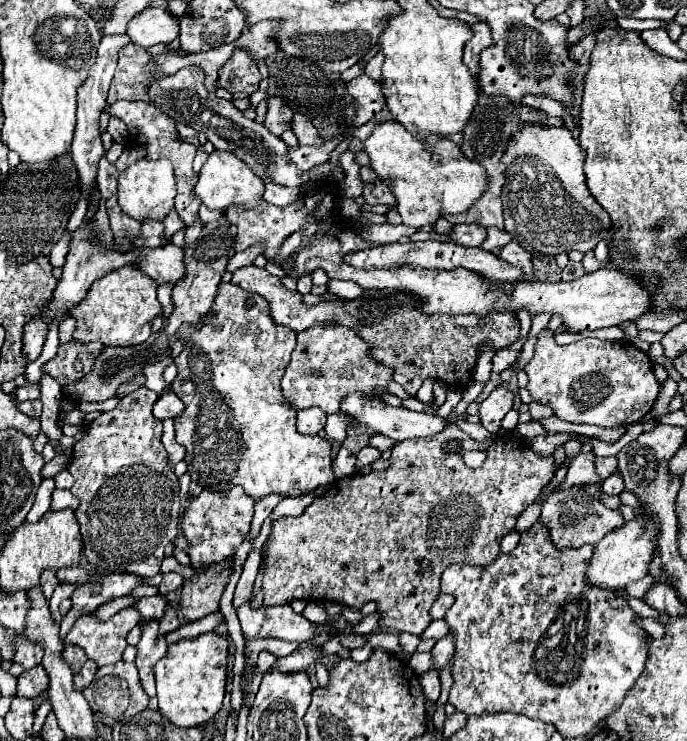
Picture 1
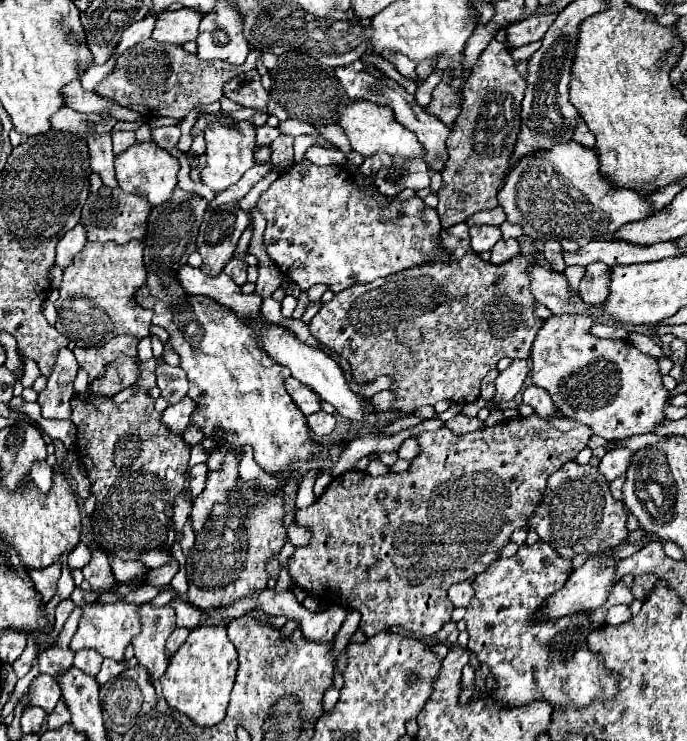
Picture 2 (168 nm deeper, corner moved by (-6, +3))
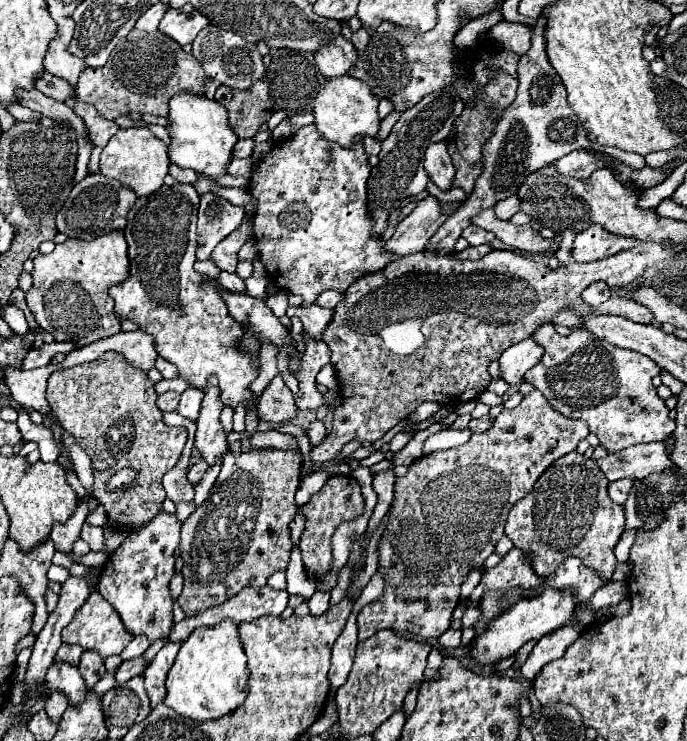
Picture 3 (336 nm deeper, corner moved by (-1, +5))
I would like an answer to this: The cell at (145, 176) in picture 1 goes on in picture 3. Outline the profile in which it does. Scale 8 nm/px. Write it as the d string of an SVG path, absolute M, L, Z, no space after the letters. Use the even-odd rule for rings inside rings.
M141 125L119 129L103 147L103 153L101 153L101 173L105 177L121 181L125 187L131 187L137 193L137 197L151 195L163 185L169 163L171 161L167 155L167 145L161 139L157 139L147 127L141 127Z

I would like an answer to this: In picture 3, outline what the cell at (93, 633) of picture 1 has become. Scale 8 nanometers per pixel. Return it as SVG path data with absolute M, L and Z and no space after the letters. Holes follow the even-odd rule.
M93 591L89 595L89 599L83 603L83 607L79 607L77 613L73 615L71 623L63 629L63 643L81 645L83 649L97 651L103 659L107 659L109 655L119 655L131 639L133 639L133 635L123 627L119 613L107 601L103 601L97 591Z

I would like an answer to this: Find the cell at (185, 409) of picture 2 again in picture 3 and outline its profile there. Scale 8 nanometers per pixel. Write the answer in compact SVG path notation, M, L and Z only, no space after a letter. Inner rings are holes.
M189 387L181 393L181 401L177 407L177 413L195 421L199 417L199 403L203 399L203 391L197 391L195 387Z

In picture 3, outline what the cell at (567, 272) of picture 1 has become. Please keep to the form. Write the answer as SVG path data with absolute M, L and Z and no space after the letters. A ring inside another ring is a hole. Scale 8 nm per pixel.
M603 281L591 283L591 285L585 289L585 293L583 293L583 301L585 301L587 305L593 305L593 307L601 305L601 303L607 301L609 297L611 297L611 291L609 291L609 287L607 287Z

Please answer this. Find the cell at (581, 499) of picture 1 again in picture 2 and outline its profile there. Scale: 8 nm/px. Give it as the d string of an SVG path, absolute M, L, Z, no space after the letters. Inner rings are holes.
M568 461L548 479L546 493L526 527L536 529L540 539L548 541L566 559L618 547L626 543L628 535L626 509L620 501L612 499L604 475L598 471L598 467L578 465L576 461Z

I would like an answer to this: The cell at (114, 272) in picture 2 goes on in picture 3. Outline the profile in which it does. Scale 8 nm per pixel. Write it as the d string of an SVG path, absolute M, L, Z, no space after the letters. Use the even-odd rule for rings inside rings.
M113 231L109 235L103 235L93 241L81 241L81 239L67 239L61 245L55 245L55 249L49 255L37 255L33 259L33 285L27 291L27 305L31 313L35 315L37 323L49 331L57 341L71 341L79 343L81 347L105 339L111 335L117 335L121 331L121 323L115 317L114 304L111 304L111 297L107 296L109 287L115 283L121 283L129 275L129 257L127 257L127 243L123 237L123 231Z

